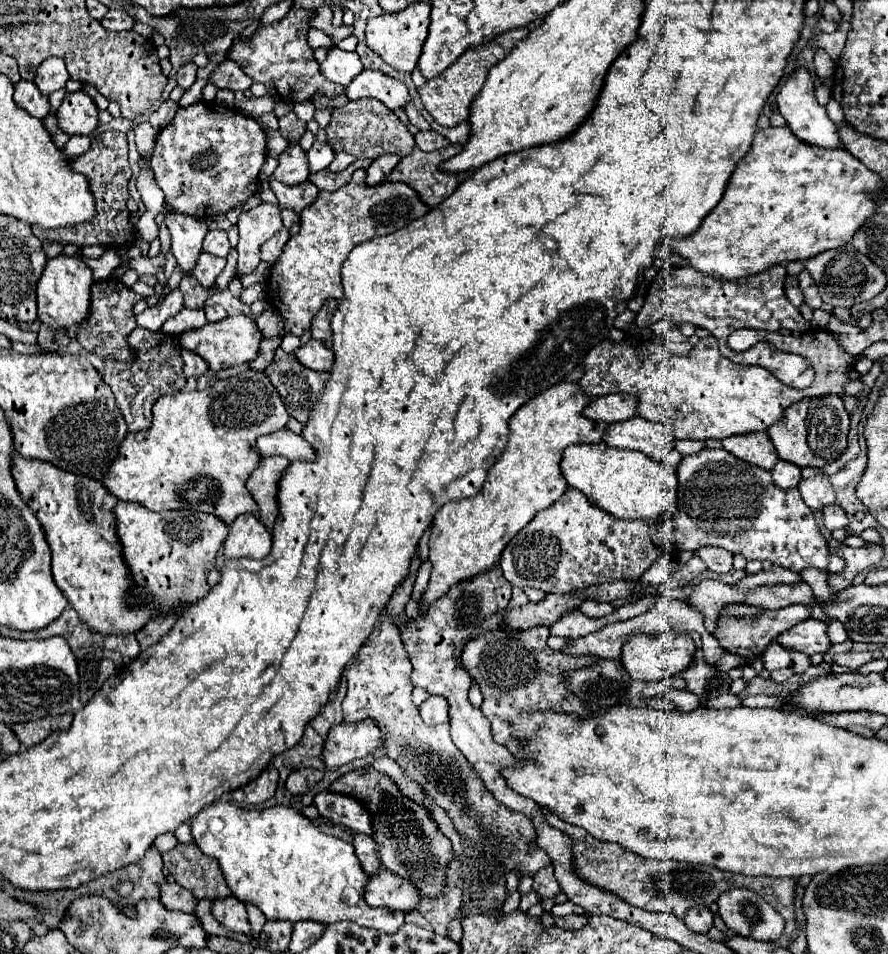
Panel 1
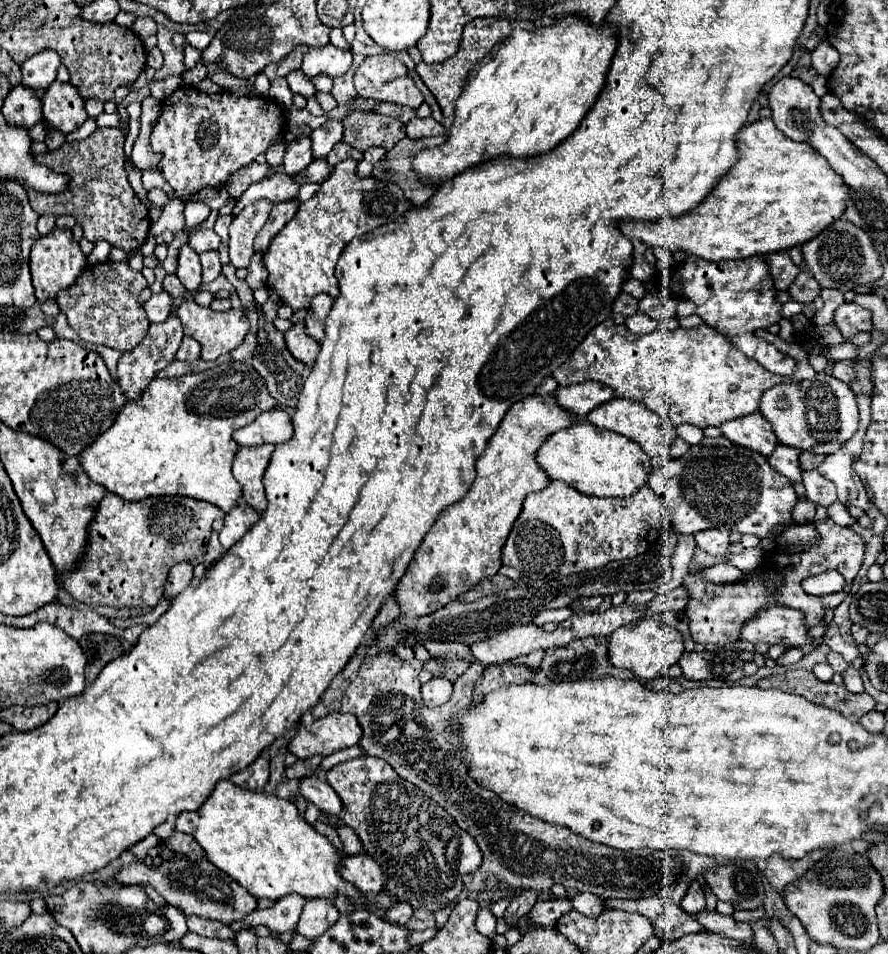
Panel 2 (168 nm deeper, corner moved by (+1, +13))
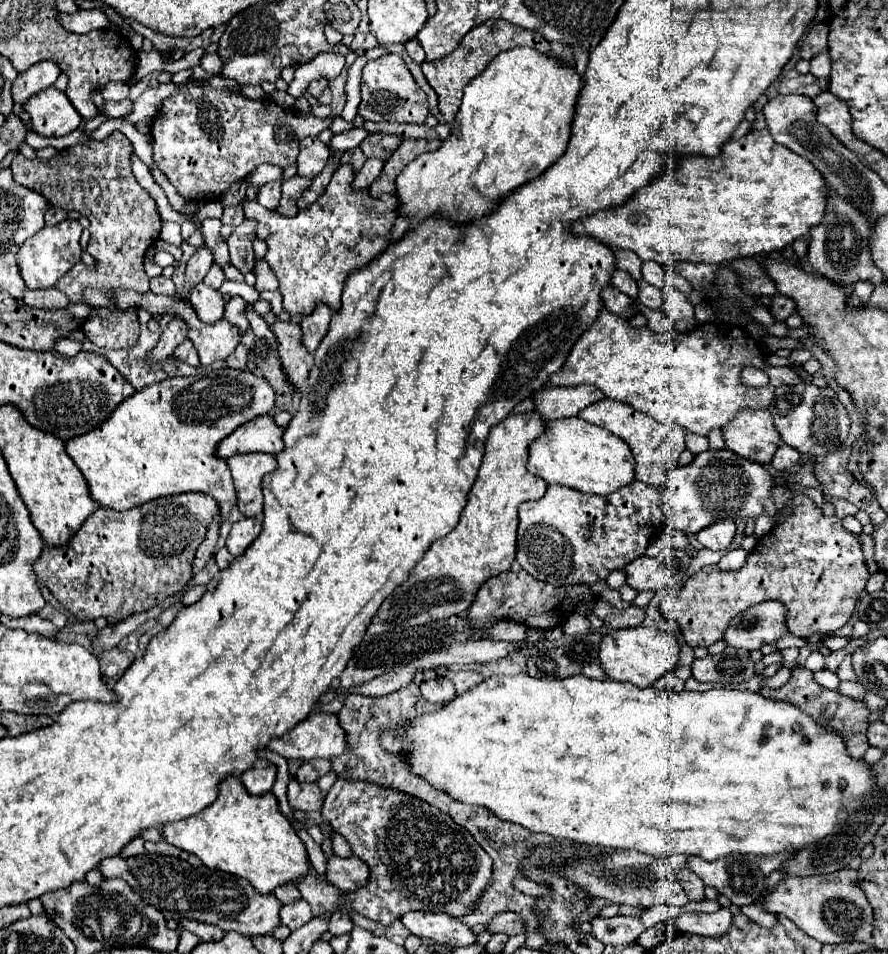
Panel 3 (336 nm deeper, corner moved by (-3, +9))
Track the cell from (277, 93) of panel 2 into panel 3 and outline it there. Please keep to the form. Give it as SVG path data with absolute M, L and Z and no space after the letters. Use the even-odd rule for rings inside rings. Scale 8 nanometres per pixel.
M321 53L315 55L311 61L297 65L295 69L295 79L289 83L287 93L295 99L303 97L305 89L319 79L327 79L333 81L339 77L339 73L345 67L345 57L339 53Z

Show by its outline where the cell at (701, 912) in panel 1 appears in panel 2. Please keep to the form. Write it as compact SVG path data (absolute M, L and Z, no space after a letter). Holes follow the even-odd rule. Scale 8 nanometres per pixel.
M693 881L693 885L689 885L689 889L687 889L687 893L685 893L683 901L681 901L681 907L691 915L705 909L705 893L703 893L703 889L701 889L701 885L697 881Z

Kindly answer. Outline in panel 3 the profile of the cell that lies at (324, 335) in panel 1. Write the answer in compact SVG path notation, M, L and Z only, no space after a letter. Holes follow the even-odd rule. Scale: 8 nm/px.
M319 303L311 315L303 317L303 321L301 321L301 327L303 327L303 345L311 353L319 347L321 339L327 335L327 327L329 327L331 315L333 313L331 313L329 305Z

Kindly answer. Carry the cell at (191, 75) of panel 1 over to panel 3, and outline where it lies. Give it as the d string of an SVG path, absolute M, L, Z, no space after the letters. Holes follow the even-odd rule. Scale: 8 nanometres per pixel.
M203 55L201 57L201 67L205 71L209 71L209 73L219 75L219 71L221 71L221 59L219 59L219 55Z

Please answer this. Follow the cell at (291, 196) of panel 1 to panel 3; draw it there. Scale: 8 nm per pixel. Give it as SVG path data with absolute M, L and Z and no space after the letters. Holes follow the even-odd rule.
M271 181L271 183L265 183L257 195L257 201L275 211L279 207L279 201L281 201L281 181Z

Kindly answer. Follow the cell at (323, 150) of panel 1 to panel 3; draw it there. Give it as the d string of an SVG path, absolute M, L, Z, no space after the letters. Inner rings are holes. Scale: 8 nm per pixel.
M351 129L345 133L335 133L331 141L327 143L327 147L331 151L347 151L347 149L357 147L365 139L365 135L369 135L365 129Z

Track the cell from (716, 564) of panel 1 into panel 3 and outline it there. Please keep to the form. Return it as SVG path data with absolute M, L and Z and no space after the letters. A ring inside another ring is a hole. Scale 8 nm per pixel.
M717 521L717 525L709 525L697 533L697 541L711 551L725 551L735 537L735 523L733 521Z

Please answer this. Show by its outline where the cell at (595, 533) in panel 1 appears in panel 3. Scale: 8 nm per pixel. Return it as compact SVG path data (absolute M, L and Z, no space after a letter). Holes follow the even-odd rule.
M633 481L625 489L619 489L605 497L593 497L569 487L549 485L547 493L537 501L527 501L519 507L519 537L517 537L517 561L535 579L553 585L579 585L597 583L607 579L615 569L625 567L629 561L645 555L651 537L663 525L661 495L655 487L643 481Z

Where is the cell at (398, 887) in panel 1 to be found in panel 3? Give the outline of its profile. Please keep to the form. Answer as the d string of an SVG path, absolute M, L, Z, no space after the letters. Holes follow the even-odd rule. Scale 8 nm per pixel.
M333 855L327 865L327 875L335 887L339 887L343 891L357 891L359 887L365 887L369 883L371 871L355 855L351 855L347 859Z

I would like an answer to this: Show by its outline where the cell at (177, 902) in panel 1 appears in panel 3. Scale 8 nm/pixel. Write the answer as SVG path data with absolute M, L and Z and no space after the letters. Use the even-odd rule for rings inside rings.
M121 855L109 857L99 865L101 873L111 877L125 879L149 905L161 909L167 919L197 919L209 925L217 925L223 931L237 931L247 937L269 935L279 925L279 909L281 903L277 897L261 897L249 885L249 881L241 877L233 877L229 873L213 871L205 865L193 867L177 857L163 855L137 855L123 859Z

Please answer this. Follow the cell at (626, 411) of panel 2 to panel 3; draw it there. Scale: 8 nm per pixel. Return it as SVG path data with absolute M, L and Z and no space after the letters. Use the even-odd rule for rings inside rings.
M601 399L593 405L589 405L585 411L581 411L579 415L583 421L589 421L593 425L599 425L607 431L611 431L613 435L621 437L633 451L633 457L637 461L635 465L635 479L653 485L653 487L661 487L665 477L677 467L677 459L681 455L681 451L685 449L685 429L677 423L661 423L655 421L653 417L647 417L645 413L635 411L633 407L629 407L627 403L621 401L613 401L613 399Z

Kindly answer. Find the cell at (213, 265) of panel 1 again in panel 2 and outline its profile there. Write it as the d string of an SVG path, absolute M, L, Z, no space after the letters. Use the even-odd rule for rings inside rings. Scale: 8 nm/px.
M205 251L199 257L201 257L201 265L203 265L203 283L211 283L221 273L219 255L217 255L217 251Z

